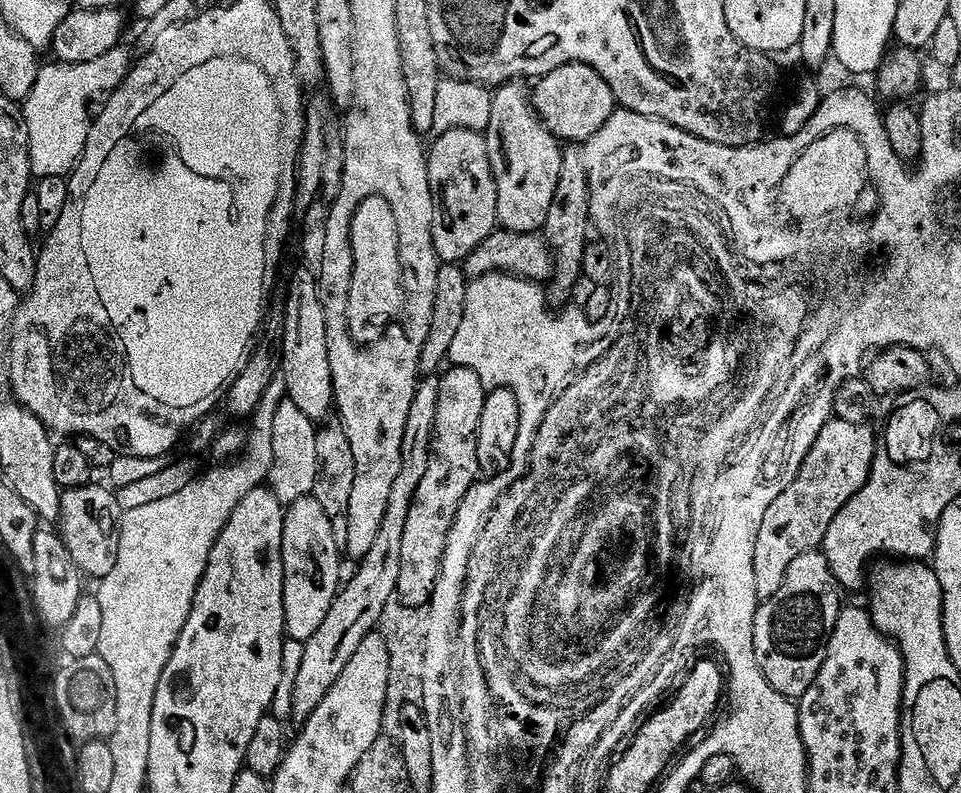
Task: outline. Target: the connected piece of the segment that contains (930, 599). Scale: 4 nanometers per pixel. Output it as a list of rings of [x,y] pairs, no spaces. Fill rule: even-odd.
[[[924,562],[889,564],[889,568],[878,569],[872,580],[876,587],[870,607],[872,623],[893,641],[917,640],[920,646],[927,646],[936,636],[944,635],[944,595],[935,567]]]

